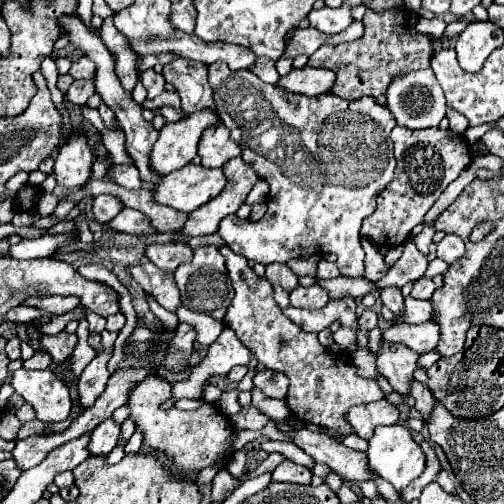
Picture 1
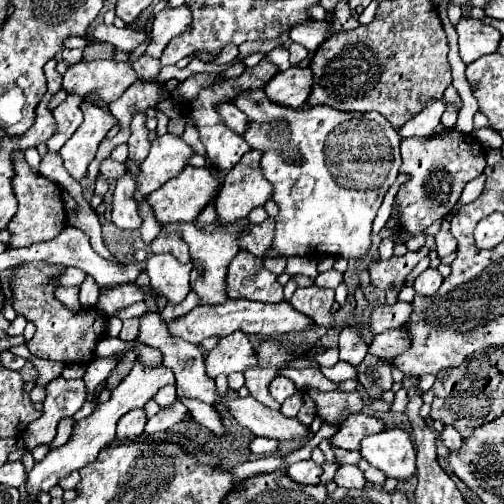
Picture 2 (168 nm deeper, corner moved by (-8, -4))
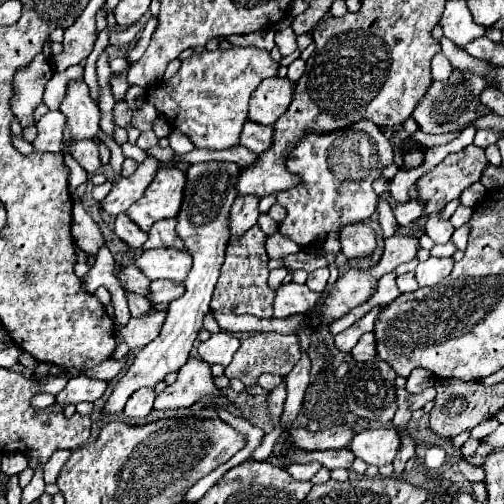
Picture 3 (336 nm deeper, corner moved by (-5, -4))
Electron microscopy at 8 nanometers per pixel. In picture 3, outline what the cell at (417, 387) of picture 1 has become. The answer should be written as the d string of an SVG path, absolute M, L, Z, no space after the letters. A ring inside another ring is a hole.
M463 457L459 459L459 471L465 475L465 479L467 479L469 483L485 483L485 469L467 465L467 463L463 461Z

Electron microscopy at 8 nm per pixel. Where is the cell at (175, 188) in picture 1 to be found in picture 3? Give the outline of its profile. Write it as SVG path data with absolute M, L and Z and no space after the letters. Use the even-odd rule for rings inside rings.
M159 169L157 175L153 177L151 185L145 189L145 195L133 203L125 215L141 229L141 231L149 231L151 225L155 221L161 221L161 219L169 219L169 217L177 217L177 209L181 207L181 193L183 193L183 185L185 185L185 173L181 169Z

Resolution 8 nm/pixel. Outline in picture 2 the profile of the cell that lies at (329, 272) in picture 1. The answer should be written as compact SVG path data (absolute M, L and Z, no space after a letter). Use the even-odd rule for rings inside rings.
M326 271L326 273L320 273L316 279L314 279L314 283L318 285L318 287L330 287L330 289L336 289L340 283L342 283L342 273L338 273L338 271Z

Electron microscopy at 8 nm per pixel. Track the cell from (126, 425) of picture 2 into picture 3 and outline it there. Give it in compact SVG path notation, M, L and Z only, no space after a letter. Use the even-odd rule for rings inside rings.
M137 389L133 393L133 397L129 397L127 405L125 405L125 415L127 417L147 417L153 409L153 401L155 401L155 389Z

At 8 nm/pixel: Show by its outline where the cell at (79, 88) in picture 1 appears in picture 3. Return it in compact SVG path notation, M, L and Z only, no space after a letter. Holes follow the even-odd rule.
M49 111L35 123L35 127L39 135L31 143L33 149L39 153L61 153L65 115L61 111Z

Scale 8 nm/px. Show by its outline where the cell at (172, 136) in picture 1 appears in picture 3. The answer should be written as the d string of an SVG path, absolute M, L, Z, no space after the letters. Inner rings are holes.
M147 157L147 159L139 165L139 169L135 171L135 175L113 183L113 189L111 189L109 195L101 201L101 209L107 211L109 215L125 213L135 201L141 199L143 191L145 191L145 189L149 187L149 183L153 181L157 169L159 169L159 161L157 161L155 157Z

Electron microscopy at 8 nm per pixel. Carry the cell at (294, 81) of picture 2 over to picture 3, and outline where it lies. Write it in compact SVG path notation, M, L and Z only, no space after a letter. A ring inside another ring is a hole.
M271 77L261 81L249 101L247 119L261 125L273 125L289 107L289 97L293 97L293 83L289 79Z

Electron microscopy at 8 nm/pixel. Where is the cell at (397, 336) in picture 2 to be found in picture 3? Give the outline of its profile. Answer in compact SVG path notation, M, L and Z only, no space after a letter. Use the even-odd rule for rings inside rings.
M363 333L359 343L351 349L351 355L353 355L355 361L361 361L361 363L375 359L377 353L375 353L375 337L373 337L373 333Z

